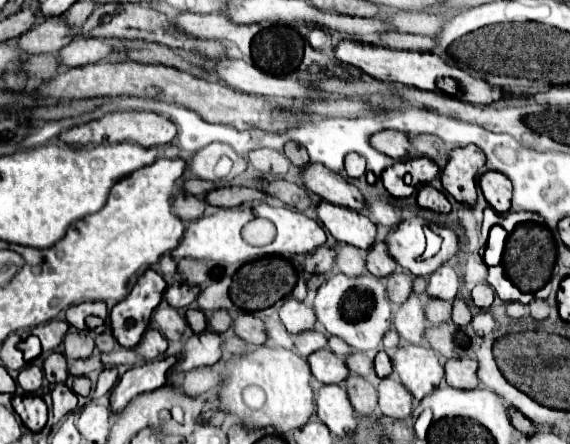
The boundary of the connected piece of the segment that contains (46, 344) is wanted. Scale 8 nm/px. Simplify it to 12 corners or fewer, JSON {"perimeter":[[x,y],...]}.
{"perimeter":[[56,319],[30,329],[44,351],[62,343],[68,323]]}

